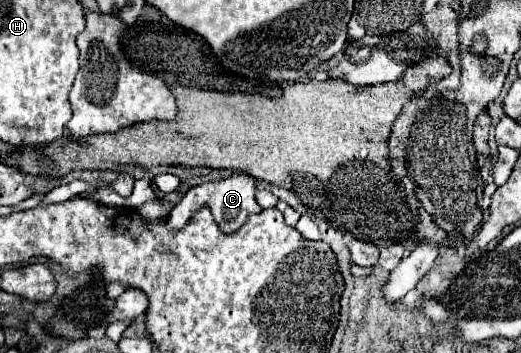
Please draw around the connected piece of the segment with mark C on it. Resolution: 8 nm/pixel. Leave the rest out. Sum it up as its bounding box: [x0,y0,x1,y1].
[170,171,262,233]

